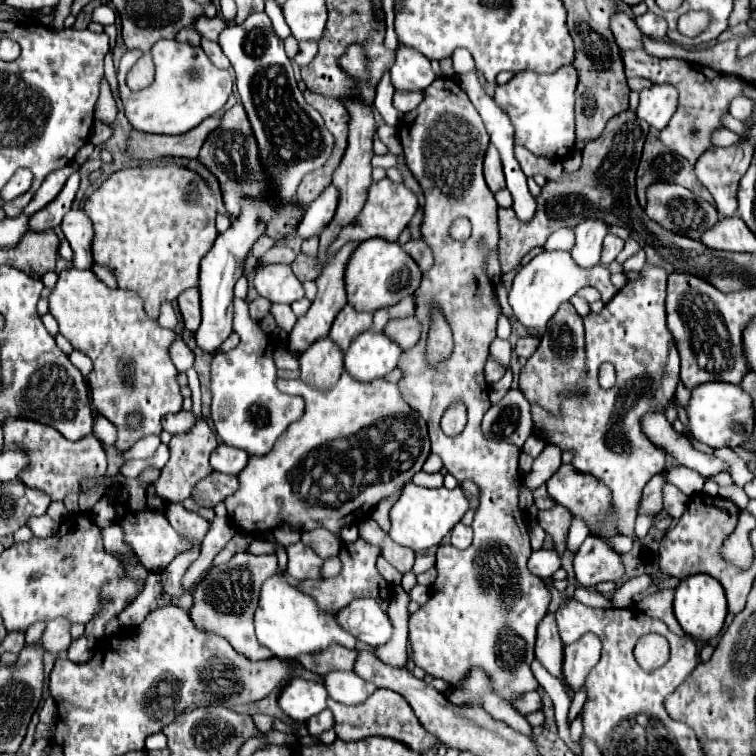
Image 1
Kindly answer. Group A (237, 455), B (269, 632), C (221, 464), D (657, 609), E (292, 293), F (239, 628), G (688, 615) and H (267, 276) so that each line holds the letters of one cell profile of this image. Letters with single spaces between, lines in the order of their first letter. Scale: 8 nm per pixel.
A C
B
D
E H
F
G

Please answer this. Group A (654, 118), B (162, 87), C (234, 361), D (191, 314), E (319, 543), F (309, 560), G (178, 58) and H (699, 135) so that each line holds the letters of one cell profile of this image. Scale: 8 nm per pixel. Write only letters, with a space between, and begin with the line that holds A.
A
B G
C
D
E
F
H

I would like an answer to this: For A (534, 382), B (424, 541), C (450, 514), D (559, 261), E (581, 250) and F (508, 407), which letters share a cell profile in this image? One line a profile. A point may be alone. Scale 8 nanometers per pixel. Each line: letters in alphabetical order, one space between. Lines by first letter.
A
B C
D
E
F

